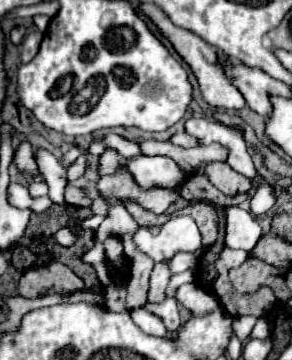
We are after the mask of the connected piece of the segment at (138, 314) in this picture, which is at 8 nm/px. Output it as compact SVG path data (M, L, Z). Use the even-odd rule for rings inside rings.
M132 309L130 315L132 315L134 323L136 323L144 333L154 335L154 337L160 337L160 339L168 339L168 337L170 337L168 331L166 331L166 327L164 327L164 323L162 323L162 319L160 319L158 315L154 315L154 313L146 311L146 309Z

